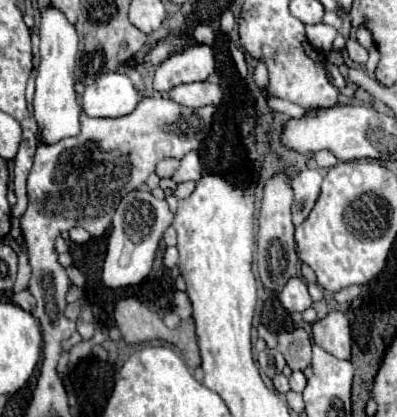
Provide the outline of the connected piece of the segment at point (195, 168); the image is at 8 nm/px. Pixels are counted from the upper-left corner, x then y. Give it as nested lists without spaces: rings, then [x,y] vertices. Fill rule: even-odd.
[[[195,151],[187,153],[183,157],[181,167],[175,171],[175,175],[171,177],[175,183],[183,183],[183,181],[199,181],[201,179],[201,167],[199,167],[199,155]]]

